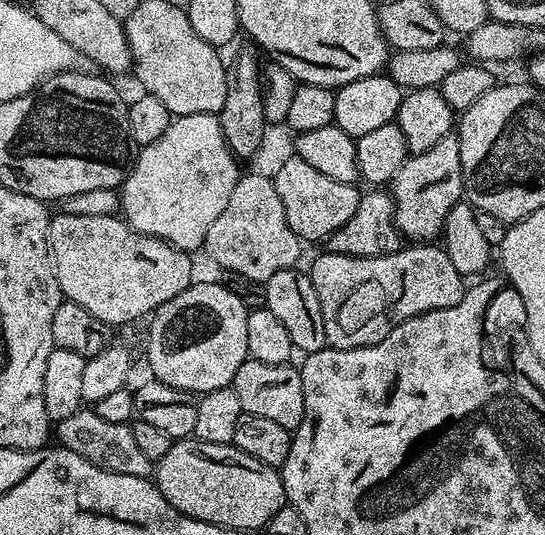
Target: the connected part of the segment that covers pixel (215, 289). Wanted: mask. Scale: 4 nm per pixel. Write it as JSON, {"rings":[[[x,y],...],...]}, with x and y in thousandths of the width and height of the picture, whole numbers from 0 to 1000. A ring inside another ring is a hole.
{"rings":[[[350,529],[323,559],[292,570],[275,600],[275,624],[268,630],[268,675],[288,710],[325,727],[369,738],[398,727],[417,725],[428,714],[433,693],[455,671],[455,596],[453,574],[444,561],[424,548],[413,531],[363,533]]]}

